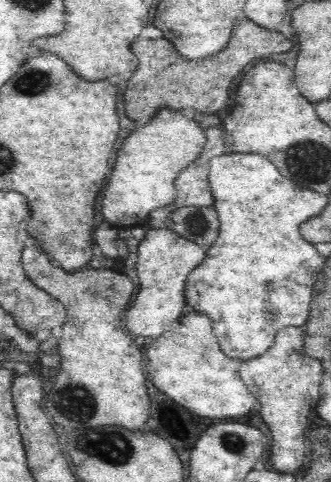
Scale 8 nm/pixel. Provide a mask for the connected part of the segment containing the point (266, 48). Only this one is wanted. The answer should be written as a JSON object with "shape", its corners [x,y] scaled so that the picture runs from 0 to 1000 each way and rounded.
{"shape":[[[728,41],[704,58],[698,87],[680,104],[650,116],[613,124],[565,124],[547,116],[523,91],[498,79],[486,83],[408,83],[402,108],[420,120],[420,141],[402,149],[402,162],[384,166],[378,187],[378,224],[396,249],[432,241],[432,232],[456,228],[462,237],[486,224],[589,224],[637,237],[637,228],[674,228],[692,212],[698,170],[704,162],[776,120],[810,118],[861,108],[885,100],[879,81],[867,81],[834,60],[789,58],[761,41]]]}

